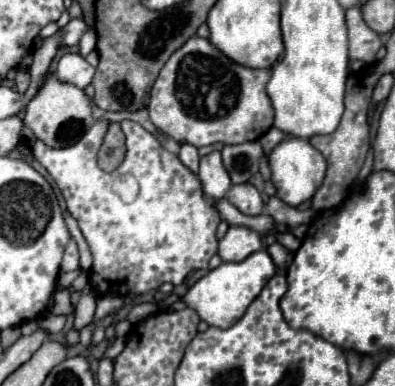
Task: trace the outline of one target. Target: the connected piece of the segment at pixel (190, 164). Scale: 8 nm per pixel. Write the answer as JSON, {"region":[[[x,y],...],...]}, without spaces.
{"region":[[[180,143],[180,153],[178,153],[180,161],[194,173],[198,175],[198,161],[200,161],[200,155],[198,155],[198,149],[190,143]]]}

